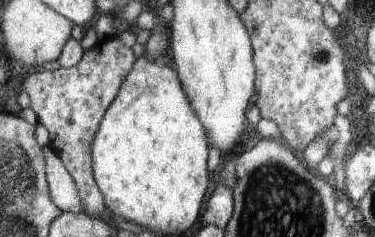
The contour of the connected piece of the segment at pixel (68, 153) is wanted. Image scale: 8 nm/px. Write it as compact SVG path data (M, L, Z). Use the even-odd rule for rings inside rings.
M118 34L114 37L108 37L104 42L98 43L88 49L82 61L78 66L72 68L61 67L52 72L44 69L36 69L25 82L20 86L30 96L30 106L37 112L40 124L42 124L49 132L49 144L60 155L64 164L75 178L75 184L78 185L80 198L82 199L85 212L97 219L104 216L106 212L105 194L99 187L97 178L94 172L93 159L93 142L97 136L101 122L105 118L110 105L121 92L121 86L124 84L126 77L134 68L137 62L134 56L134 50L131 47L124 46L122 40L118 40Z

